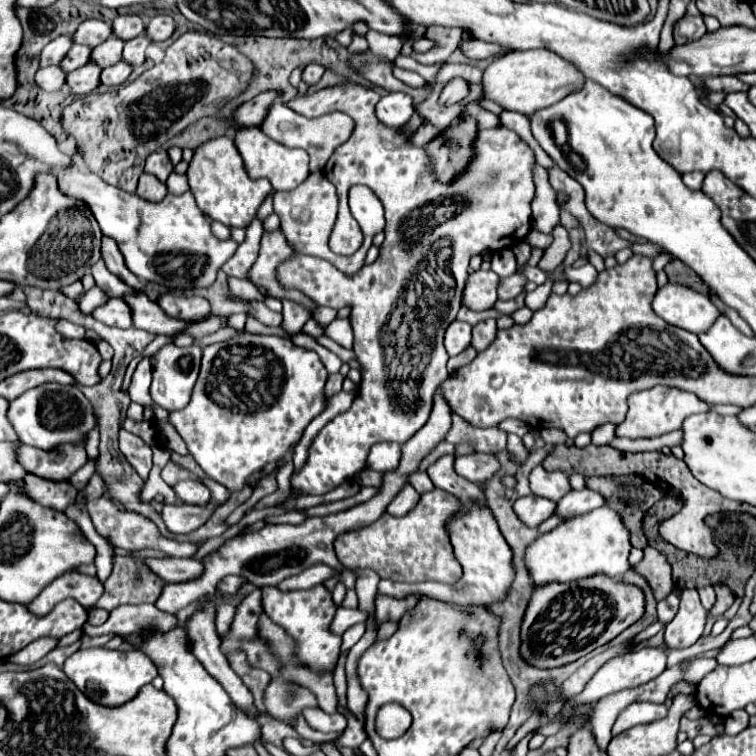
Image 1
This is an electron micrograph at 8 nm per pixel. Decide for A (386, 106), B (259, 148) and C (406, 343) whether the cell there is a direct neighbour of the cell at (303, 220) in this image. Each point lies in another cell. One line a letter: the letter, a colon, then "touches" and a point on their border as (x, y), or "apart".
A: apart
B: touches (295, 187)
C: touches (335, 221)

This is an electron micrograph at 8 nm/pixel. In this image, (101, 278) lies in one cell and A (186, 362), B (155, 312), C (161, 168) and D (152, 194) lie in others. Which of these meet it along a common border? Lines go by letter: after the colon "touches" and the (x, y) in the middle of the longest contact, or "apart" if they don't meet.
A: apart
B: touches (128, 293)
C: apart
D: apart

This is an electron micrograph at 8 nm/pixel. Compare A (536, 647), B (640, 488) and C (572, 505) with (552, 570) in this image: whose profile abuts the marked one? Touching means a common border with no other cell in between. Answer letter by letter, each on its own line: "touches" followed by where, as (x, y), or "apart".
A: touches (580, 578)
B: touches (622, 521)
C: touches (584, 513)

